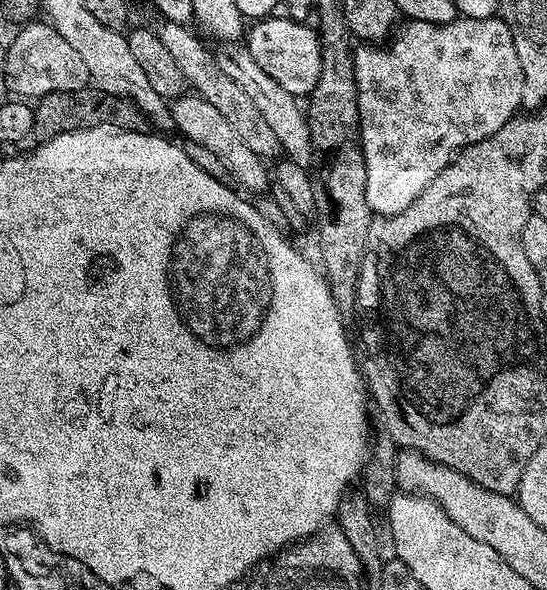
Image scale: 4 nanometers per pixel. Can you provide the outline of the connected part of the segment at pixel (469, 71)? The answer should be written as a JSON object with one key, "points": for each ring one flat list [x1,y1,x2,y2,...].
{"points":[[457,16,450,23,424,23,403,21,397,27,392,40,385,44,362,44,354,52,354,79,358,89,358,120,362,132,362,155,366,169,366,203,378,216,389,216,396,212,404,212,442,169,466,146,476,144,504,128,508,120,519,113,524,92,524,72,520,68,520,56,516,56,516,40,512,40,512,32,501,16,492,18,467,18]]}

